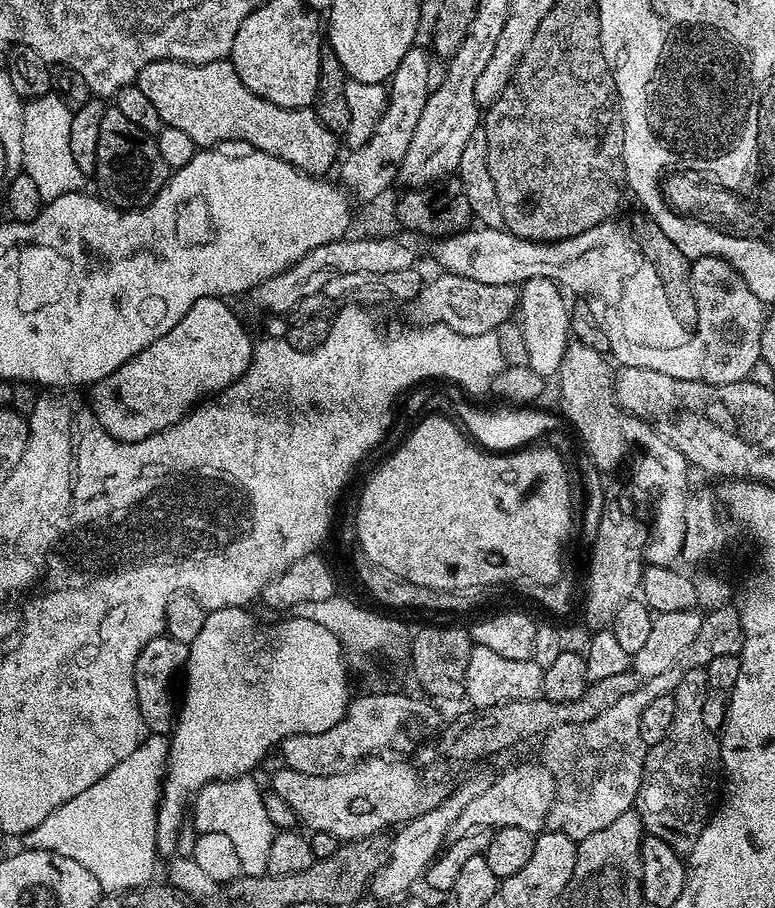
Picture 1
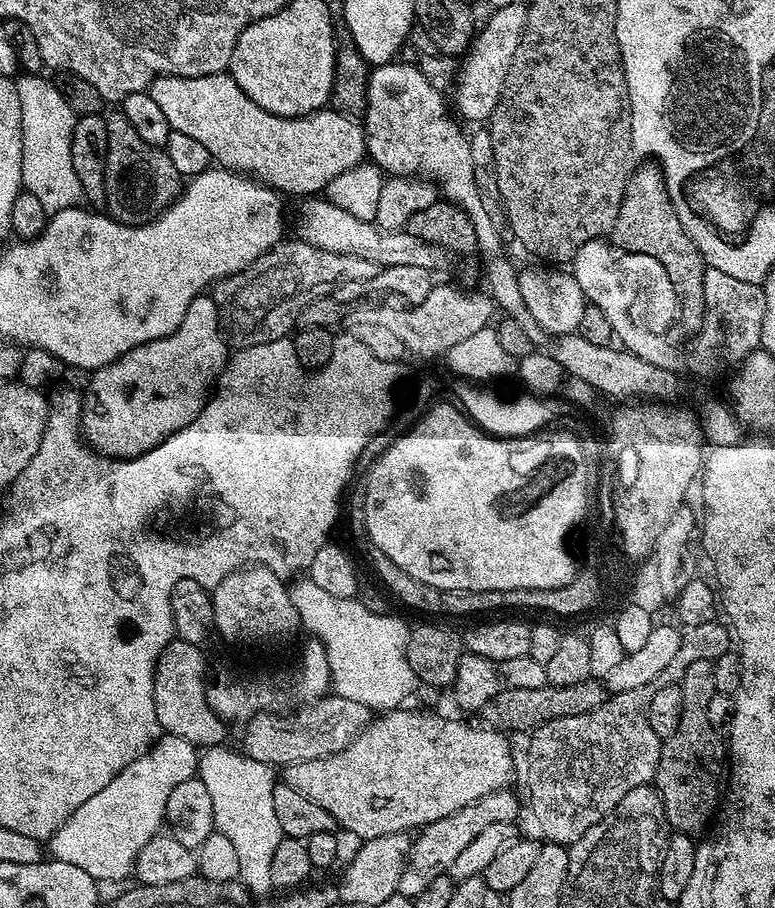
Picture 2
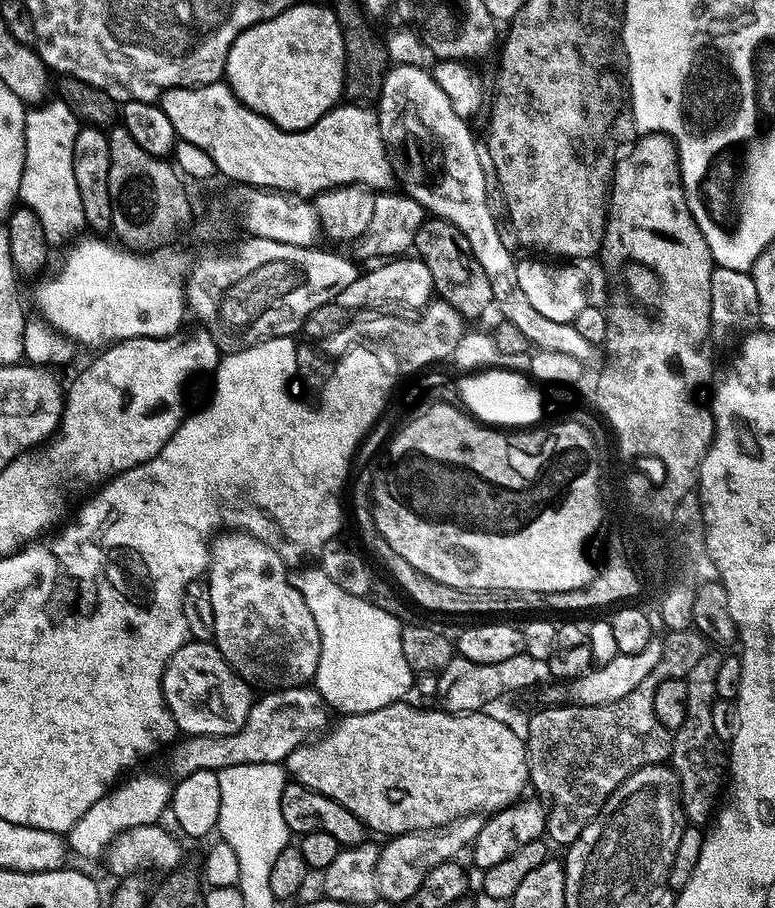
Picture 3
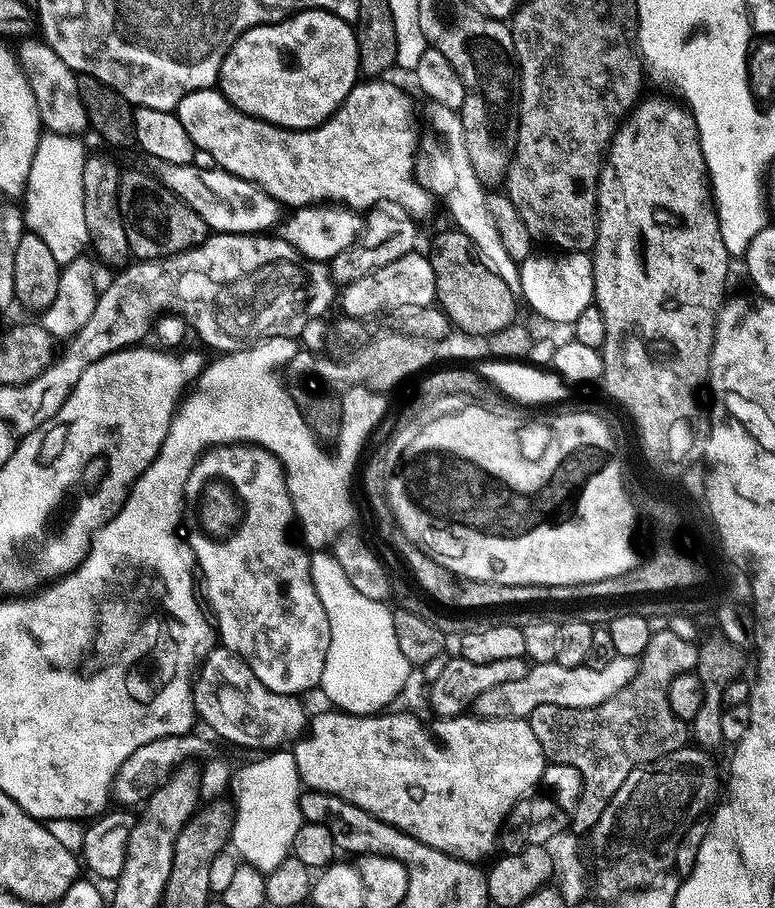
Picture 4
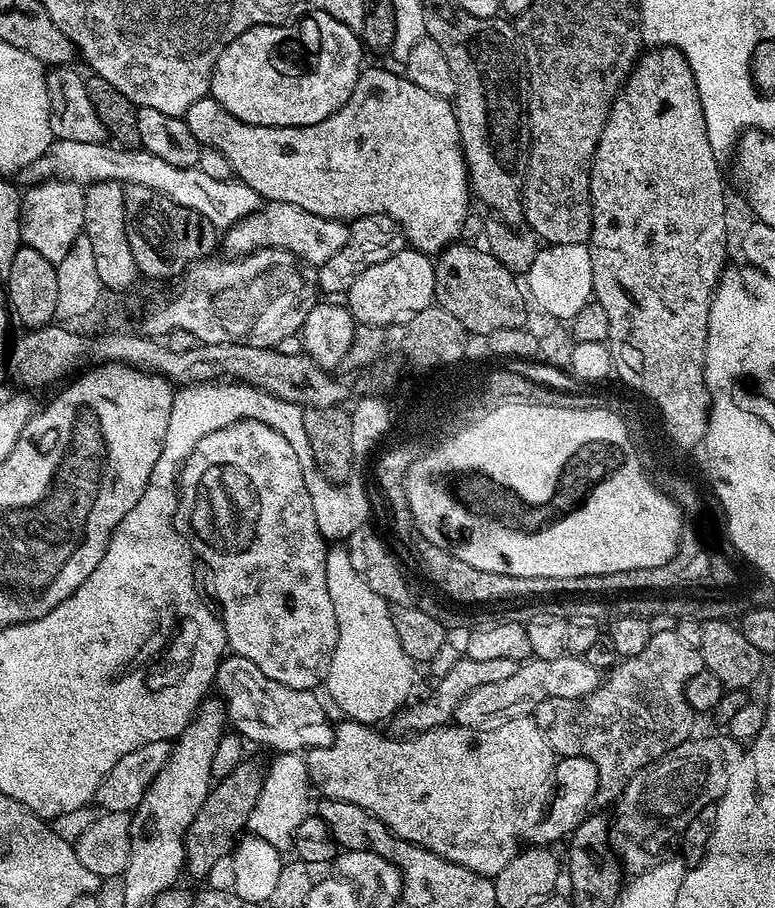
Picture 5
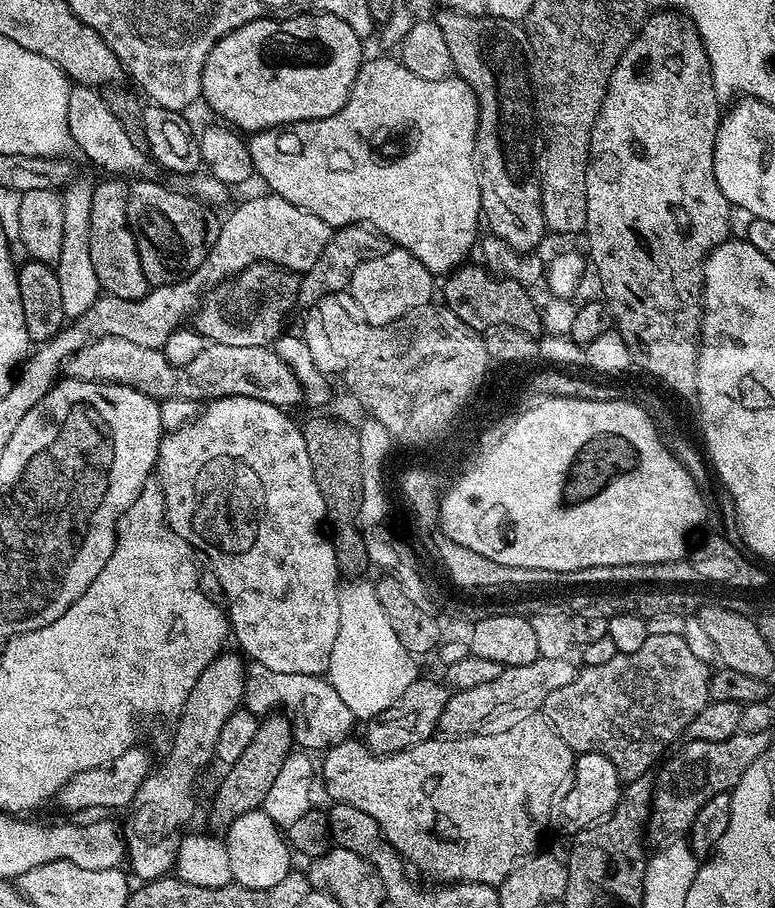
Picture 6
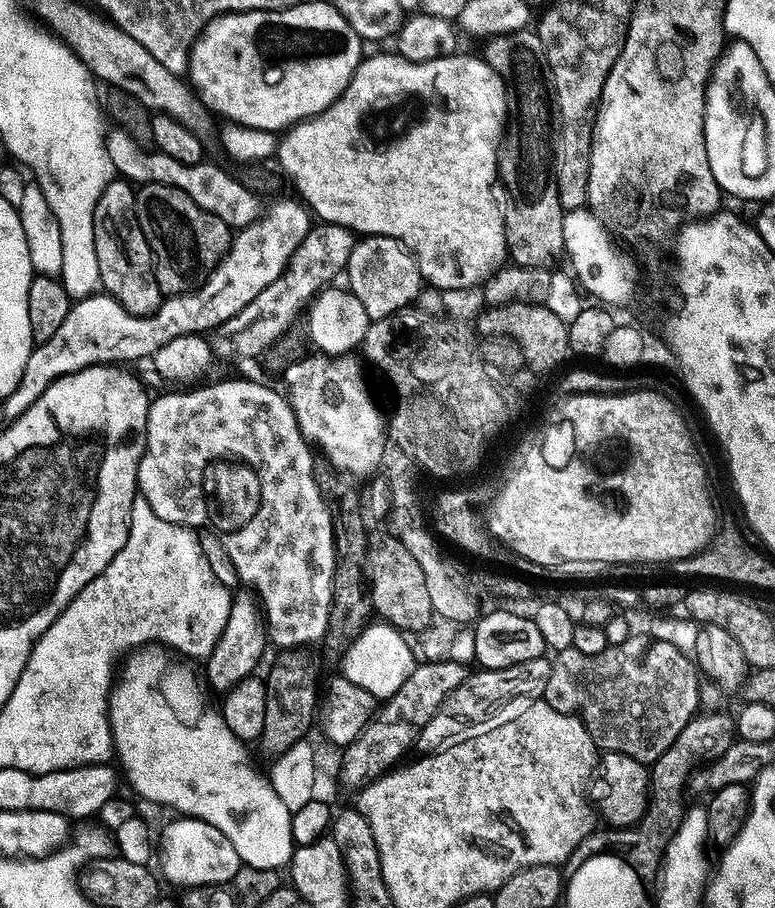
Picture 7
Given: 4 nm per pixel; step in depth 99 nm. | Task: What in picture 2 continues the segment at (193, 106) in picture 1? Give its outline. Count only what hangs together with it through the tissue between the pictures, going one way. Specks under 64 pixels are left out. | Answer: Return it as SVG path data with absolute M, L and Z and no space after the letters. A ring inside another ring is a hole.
M219 72L198 78L185 76L155 76L147 87L150 98L166 114L166 122L174 131L181 131L187 137L202 142L217 165L233 172L247 174L261 184L276 189L277 193L289 192L292 196L308 198L323 193L331 180L338 178L342 170L350 170L365 159L363 127L353 117L335 110L311 112L308 116L279 116L270 114L258 106L234 82L228 72Z

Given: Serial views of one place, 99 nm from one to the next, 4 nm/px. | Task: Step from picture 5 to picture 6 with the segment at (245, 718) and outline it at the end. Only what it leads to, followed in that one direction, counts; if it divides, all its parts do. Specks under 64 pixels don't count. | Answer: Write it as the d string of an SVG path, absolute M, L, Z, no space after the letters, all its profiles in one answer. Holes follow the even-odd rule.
M249 663L244 681L243 703L255 714L279 709L276 708L279 704L294 712L300 712L300 721L297 719L294 724L294 740L304 750L313 750L312 748L324 750L331 745L340 744L353 735L352 708L323 675L282 674L258 663Z

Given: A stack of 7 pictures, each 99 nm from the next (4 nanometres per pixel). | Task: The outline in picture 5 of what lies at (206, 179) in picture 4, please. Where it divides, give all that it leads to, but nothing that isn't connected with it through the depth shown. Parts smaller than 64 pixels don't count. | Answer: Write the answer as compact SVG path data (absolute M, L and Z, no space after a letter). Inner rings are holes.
M80 142L80 148L84 148L84 176L76 176L74 182L81 186L87 186L96 180L117 180L122 185L150 186L150 190L166 194L166 198L178 202L178 206L186 206L202 214L202 218L206 218L218 230L231 228L242 218L259 212L262 207L259 194L250 186L241 184L239 179L219 180L204 174L200 167L170 166L170 162L139 146L117 146L112 142Z

